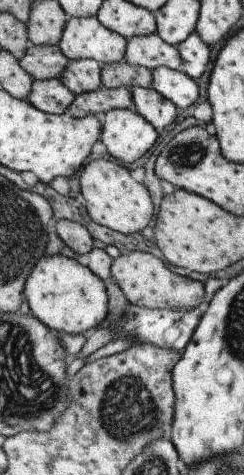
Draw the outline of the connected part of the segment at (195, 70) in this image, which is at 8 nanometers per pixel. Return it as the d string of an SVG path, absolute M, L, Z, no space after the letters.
M193 30L185 41L176 45L176 48L182 61L181 70L197 81L203 75L205 67L209 65L210 47L196 30Z

